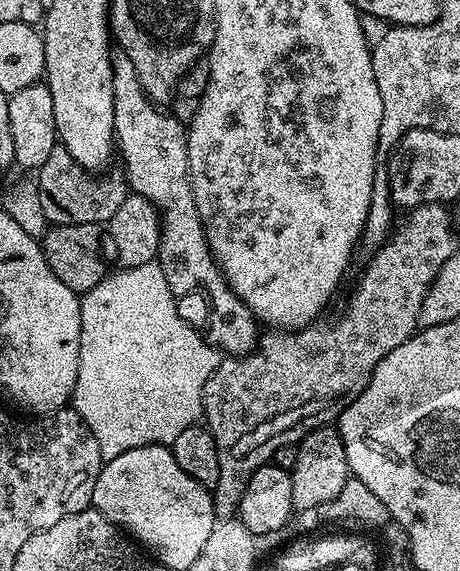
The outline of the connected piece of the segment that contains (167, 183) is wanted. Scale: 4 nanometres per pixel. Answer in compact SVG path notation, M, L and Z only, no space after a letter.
M117 50L113 57L113 97L115 98L115 118L113 119L113 134L115 148L119 153L119 160L125 163L124 179L127 188L134 196L147 198L157 207L161 216L161 241L157 251L156 263L161 265L163 278L167 278L167 286L171 294L178 298L189 296L192 292L202 292L209 299L213 313L209 316L209 332L207 339L214 348L230 356L246 356L259 344L259 321L250 308L230 290L221 275L213 253L209 250L209 241L205 238L205 227L201 224L199 210L195 206L193 186L189 179L189 163L187 162L187 128L180 124L172 111L160 112L158 105L149 99L139 82L139 74L135 74L135 66L131 66L131 58Z

